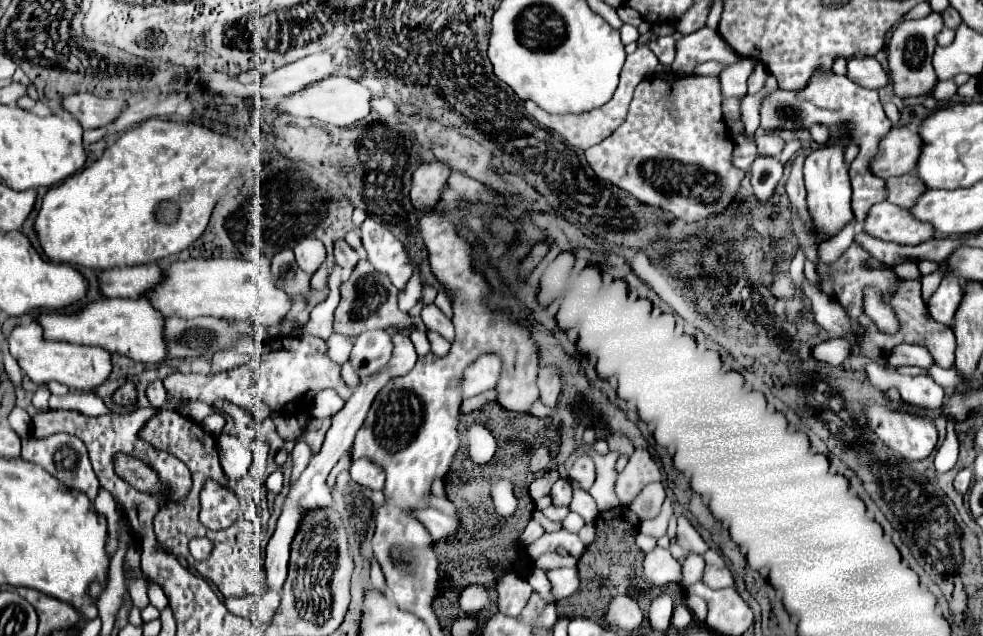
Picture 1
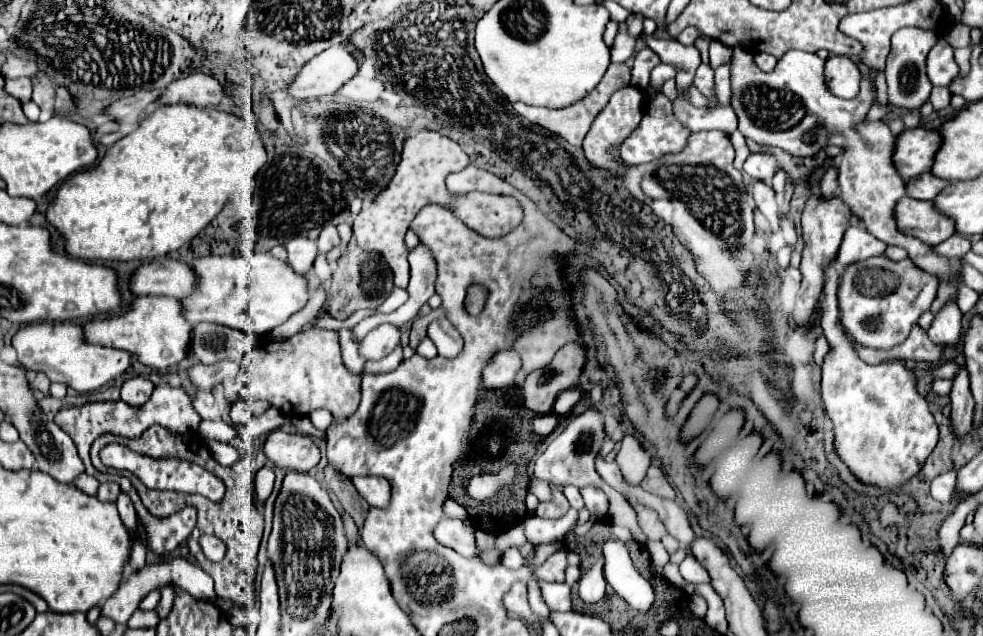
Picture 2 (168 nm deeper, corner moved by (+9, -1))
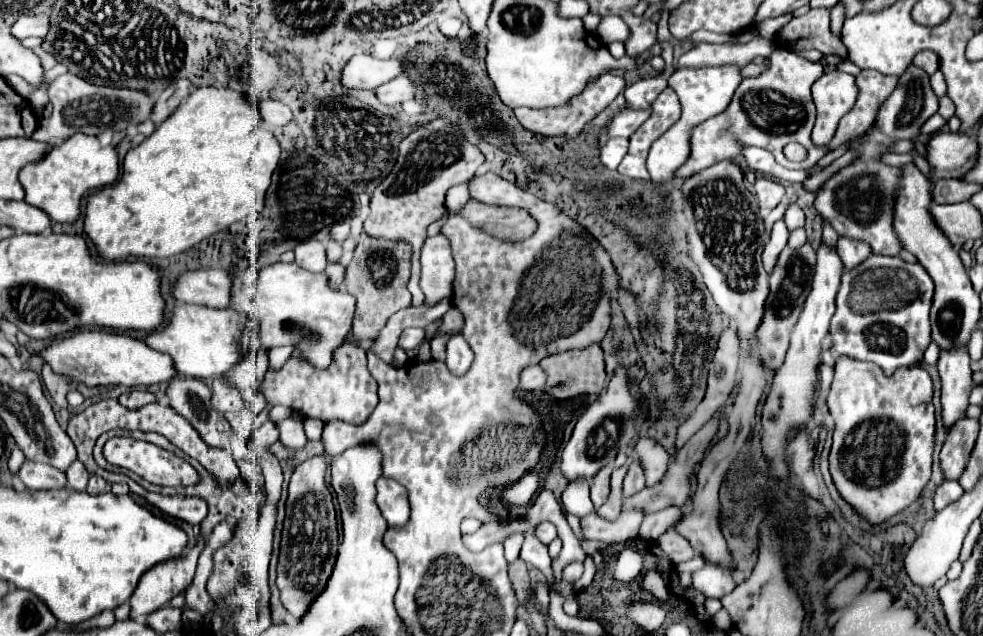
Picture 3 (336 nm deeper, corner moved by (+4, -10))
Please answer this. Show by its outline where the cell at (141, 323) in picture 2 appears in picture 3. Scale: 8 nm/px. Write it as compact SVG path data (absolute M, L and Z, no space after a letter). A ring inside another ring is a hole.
M179 304L173 308L171 320L163 328L149 332L145 338L141 338L141 342L153 350L169 354L179 376L215 378L229 372L241 360L243 342L239 340L239 330L245 322L245 316L229 308L217 310L195 304Z

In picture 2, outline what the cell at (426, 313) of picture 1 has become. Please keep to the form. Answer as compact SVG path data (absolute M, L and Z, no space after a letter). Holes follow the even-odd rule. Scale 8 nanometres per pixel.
M436 319L430 323L428 327L428 337L434 341L438 355L452 359L462 351L462 335L454 329L454 325L450 325L448 319Z

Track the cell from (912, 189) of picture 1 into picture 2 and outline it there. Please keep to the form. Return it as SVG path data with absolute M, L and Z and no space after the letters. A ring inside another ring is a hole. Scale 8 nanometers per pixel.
M922 173L922 177L908 179L908 197L934 199L946 185L948 181L932 177L932 173Z

